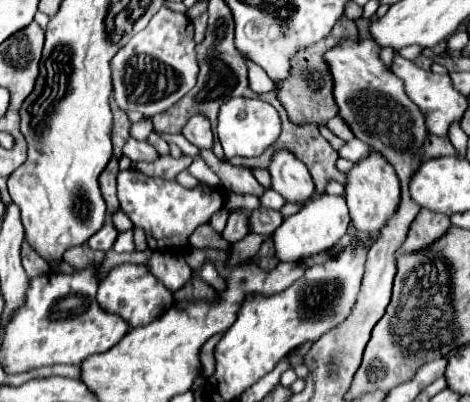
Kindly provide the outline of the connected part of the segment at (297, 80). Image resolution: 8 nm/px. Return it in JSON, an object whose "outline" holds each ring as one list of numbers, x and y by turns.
{"outline":[[341,17,341,21,337,21,337,25,333,27,333,33,329,33,329,37,317,41,317,45,309,45,305,49,299,49,293,55,291,77,277,81,277,97,283,103,285,111,289,113,289,119,293,123,325,125,331,117,337,115,337,103,333,101,333,77,329,77,329,65,325,65,323,53,333,49,333,45,337,45,337,41,345,41,345,39,355,41,357,27,355,27,355,21]]}

